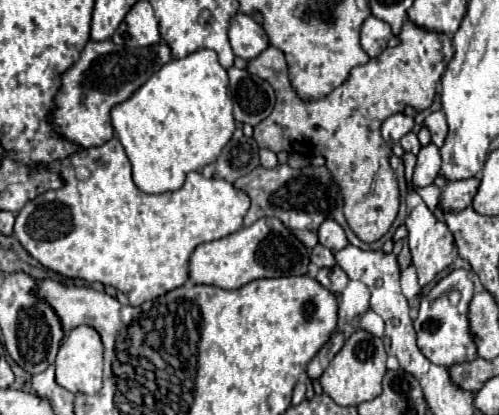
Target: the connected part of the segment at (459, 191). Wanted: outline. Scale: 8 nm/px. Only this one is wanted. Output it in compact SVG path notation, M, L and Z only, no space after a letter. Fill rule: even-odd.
M473 176L469 180L453 180L445 186L441 196L441 208L443 210L463 210L471 204L473 196L477 194L477 188L481 184L481 178Z

